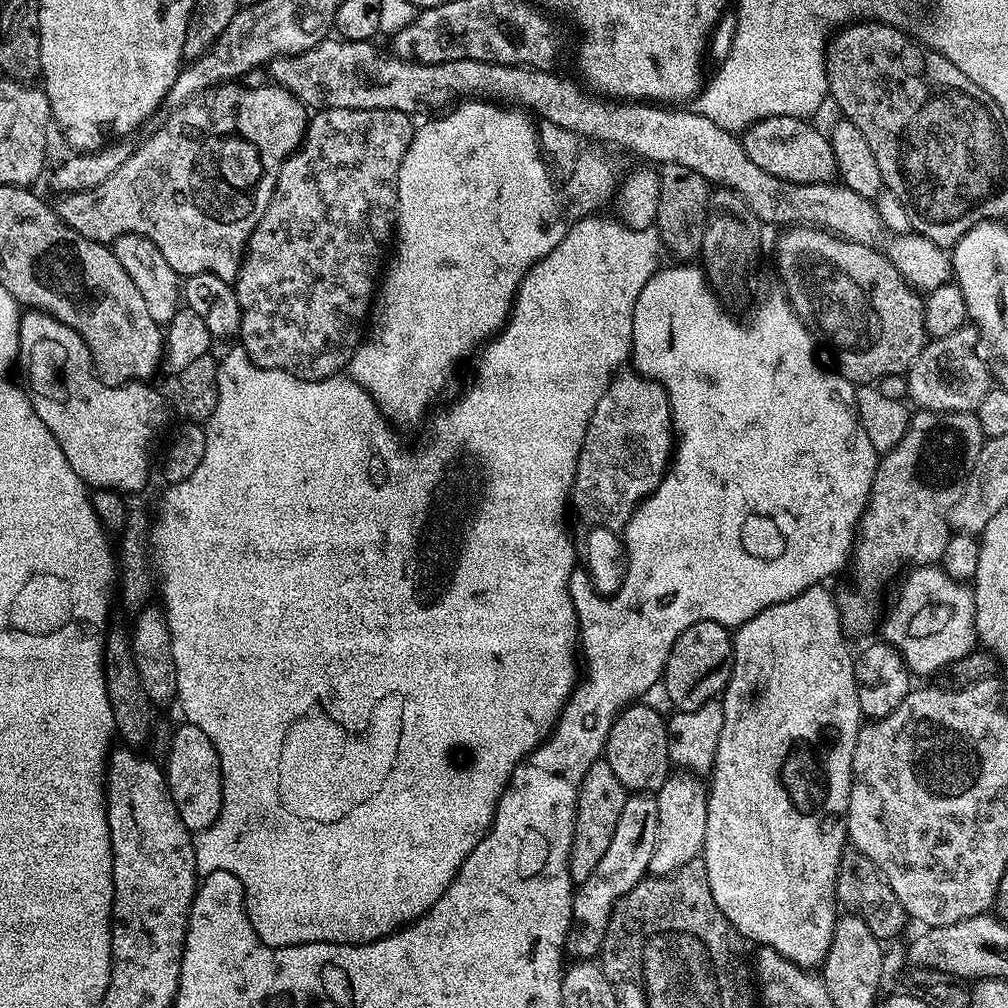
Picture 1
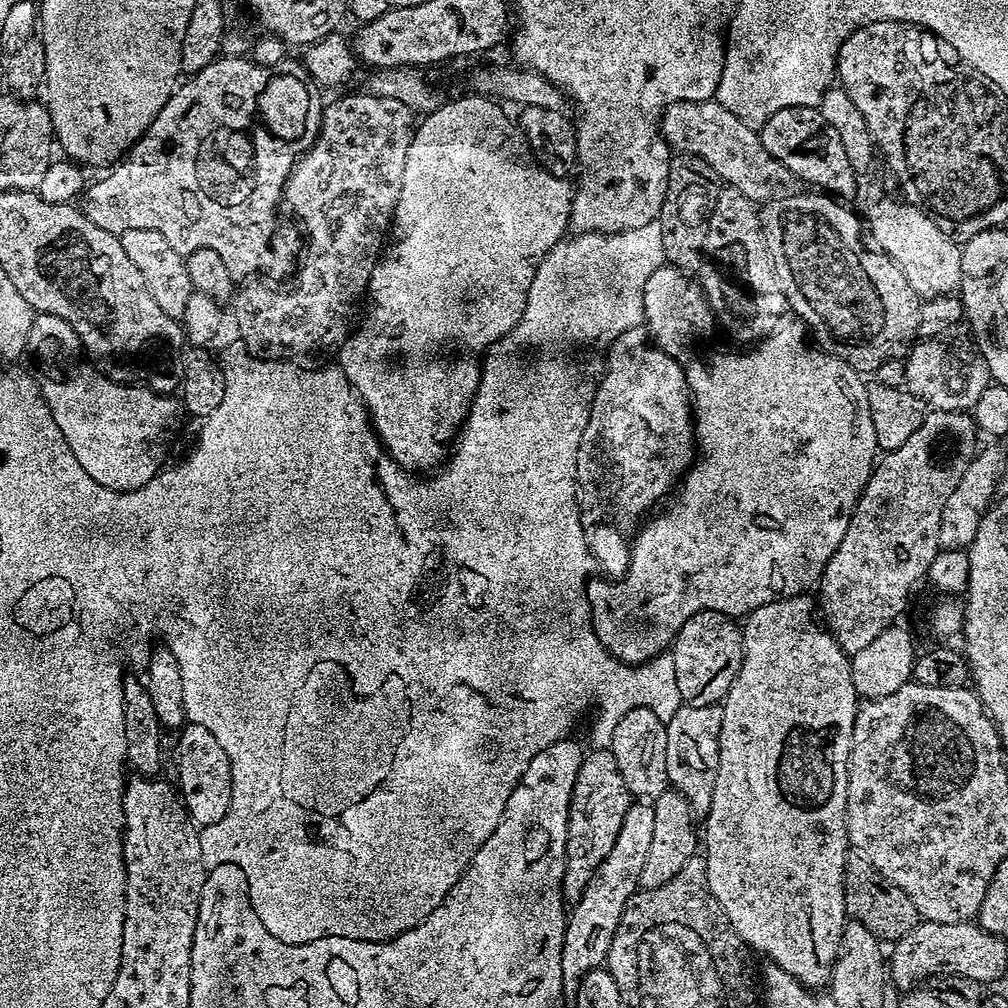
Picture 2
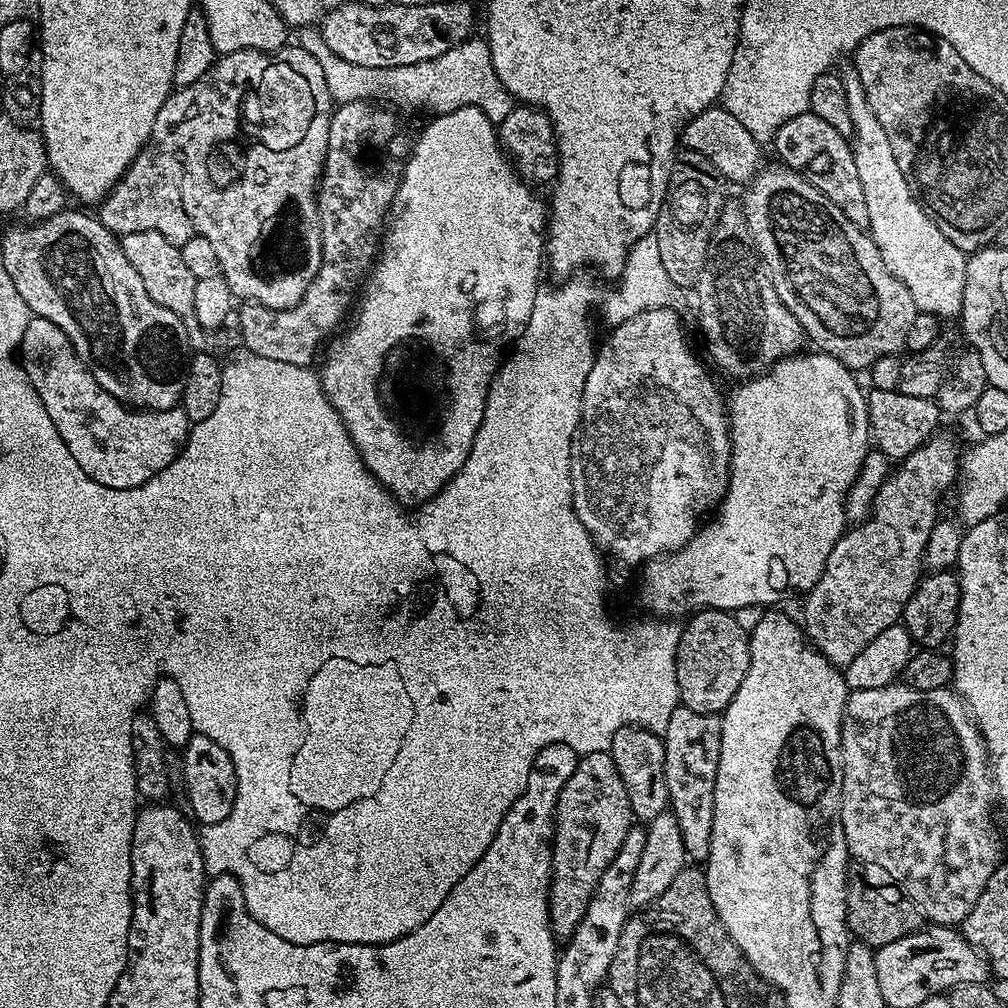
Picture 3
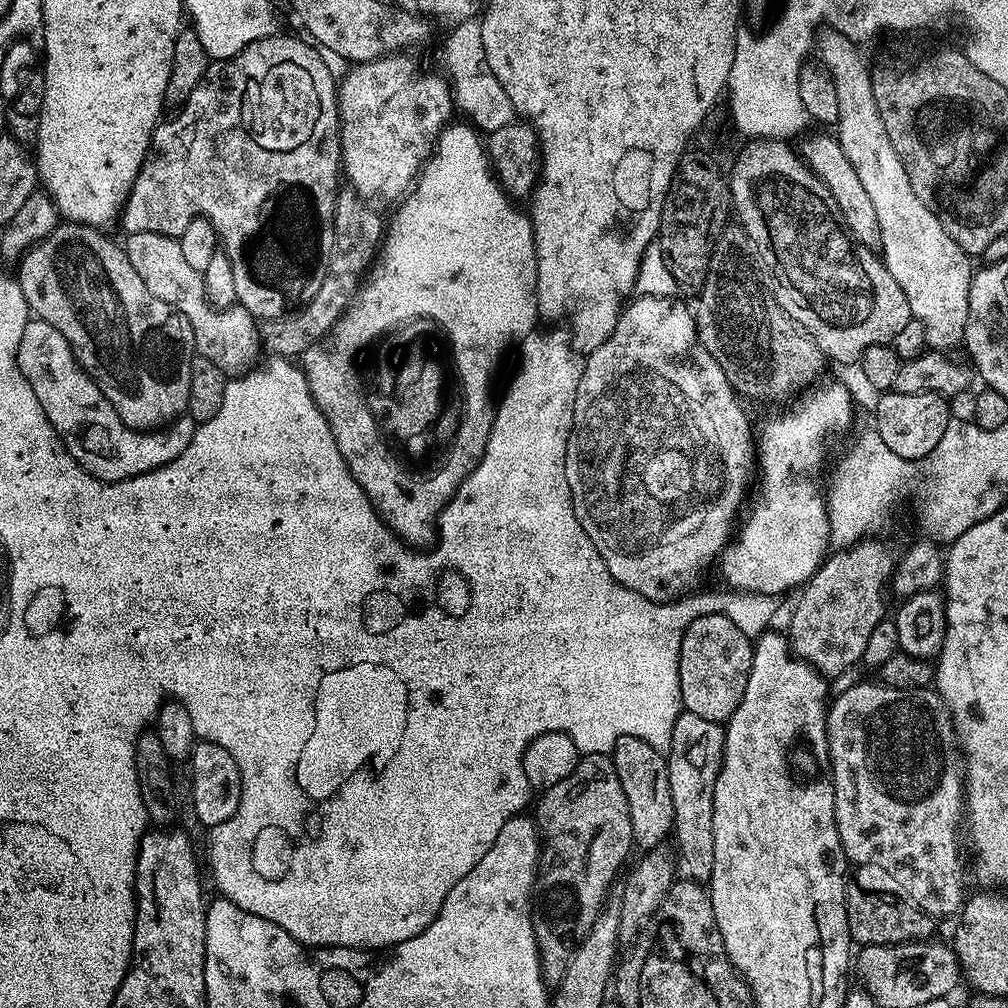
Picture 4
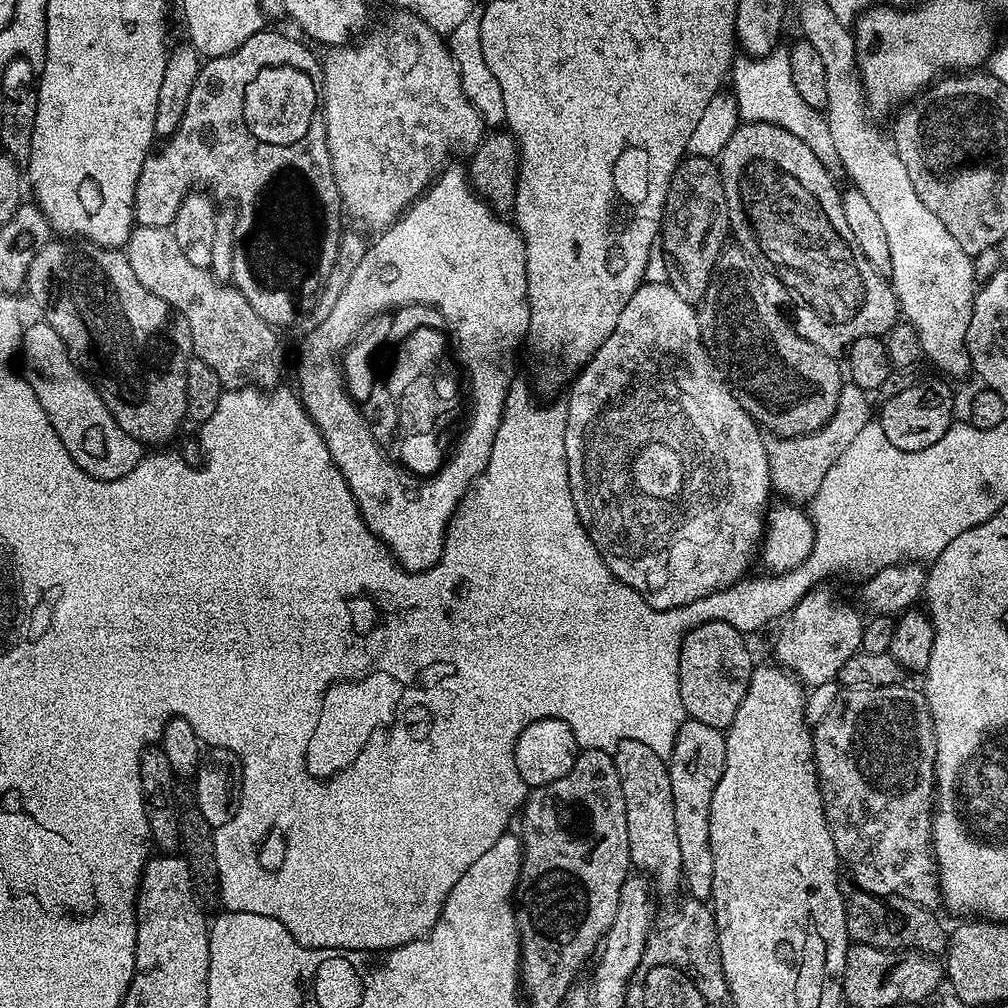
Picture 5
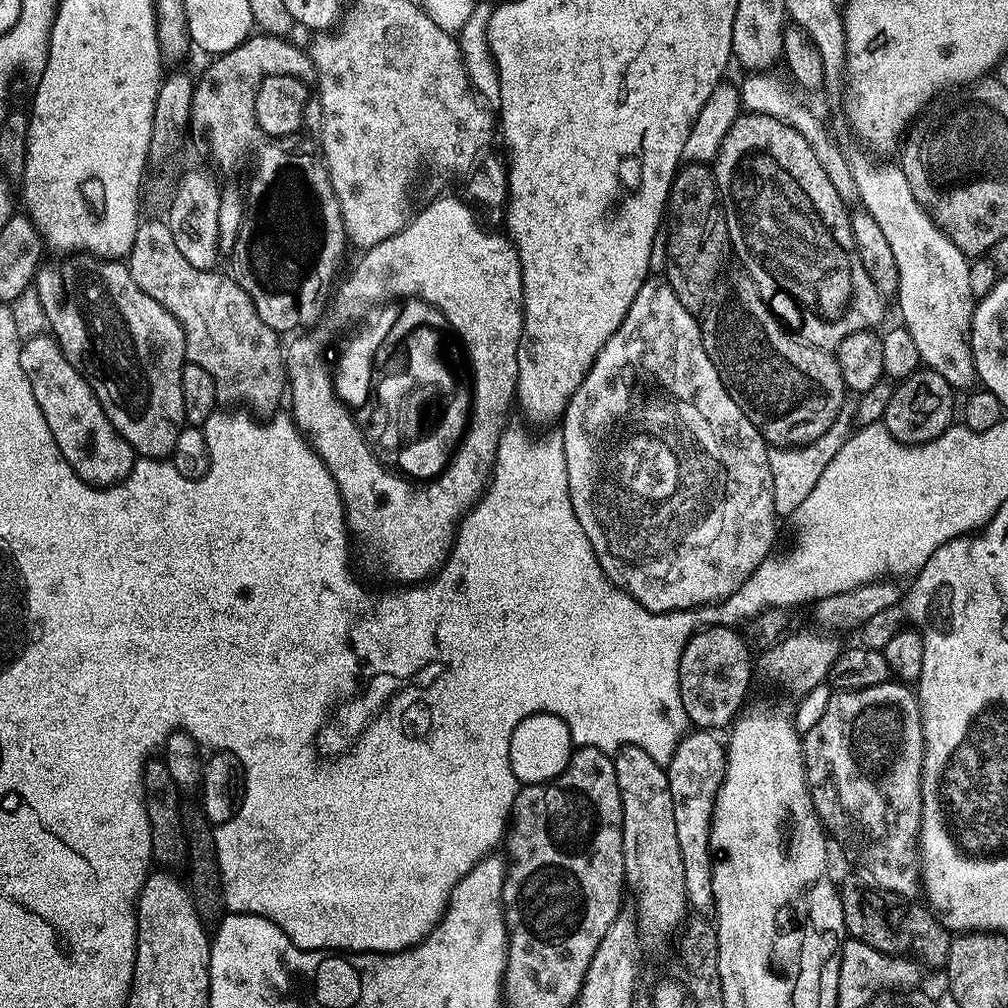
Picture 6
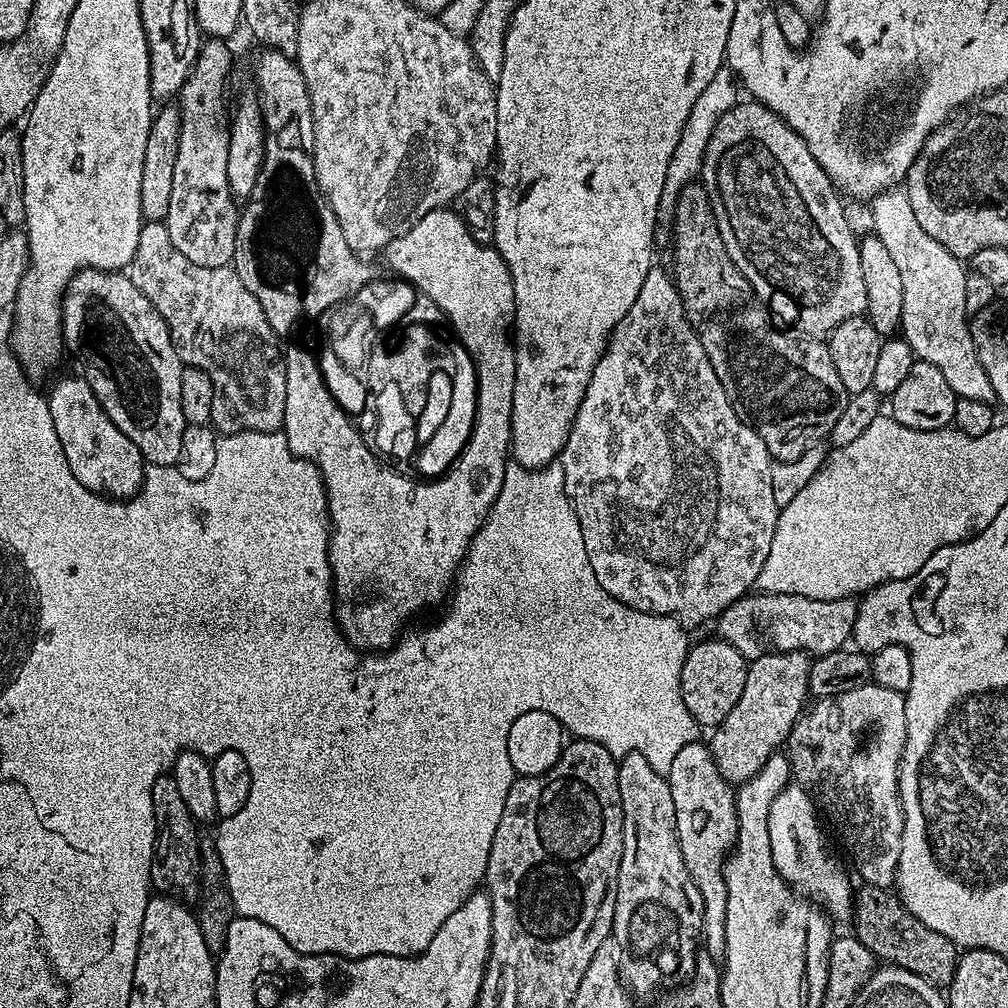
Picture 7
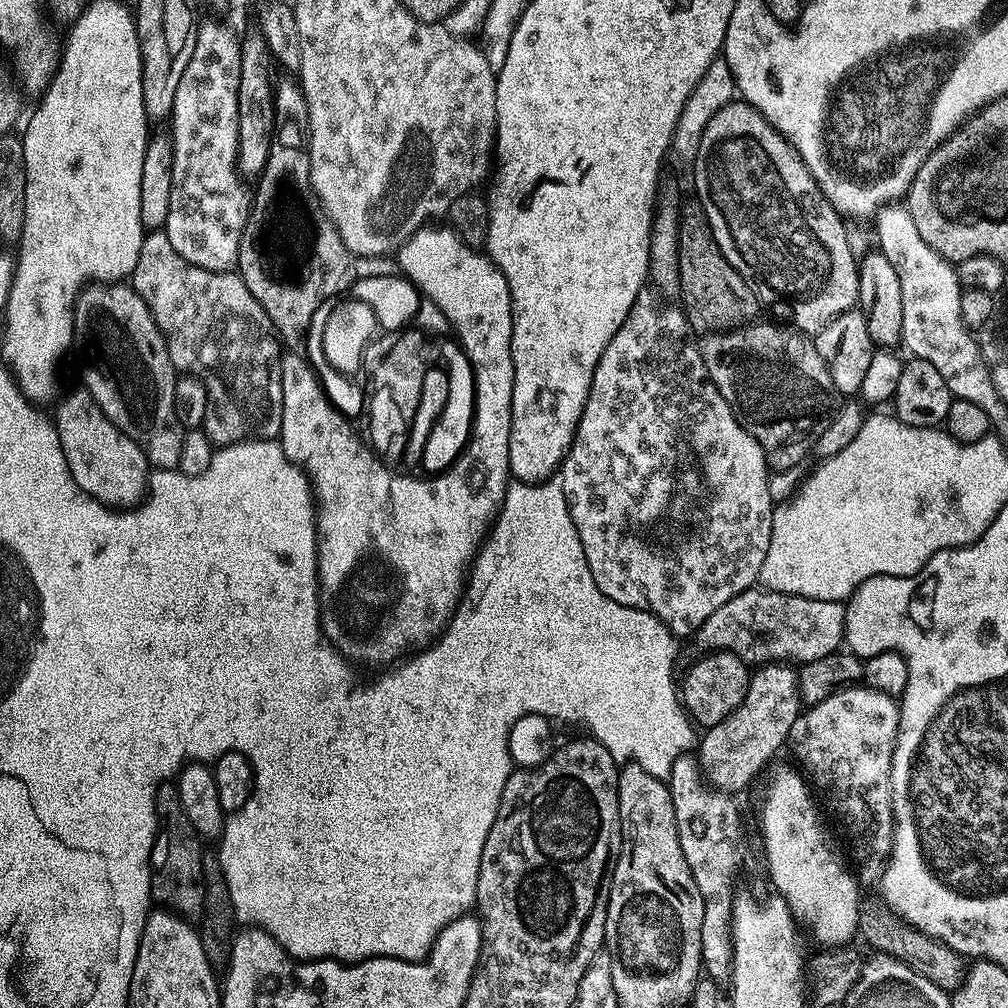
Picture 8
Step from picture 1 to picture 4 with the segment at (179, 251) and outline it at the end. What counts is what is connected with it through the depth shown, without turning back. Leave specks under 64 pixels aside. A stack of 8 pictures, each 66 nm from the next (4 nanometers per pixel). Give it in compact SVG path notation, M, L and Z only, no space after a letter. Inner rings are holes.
M212 72L212 84L208 84L208 88L200 88L200 92L190 94L184 105L177 111L180 112L177 116L172 116L169 120L168 117L161 119L160 123L157 124L156 129L152 132L150 151L145 156L144 164L134 178L132 192L124 201L123 209L118 217L118 224L124 227L125 233L153 232L154 234L178 238L193 218L206 218L214 226L219 247L228 255L232 263L234 290L239 307L244 308L251 316L257 317L261 321L276 320L279 316L287 316L288 313L295 312L297 308L307 304L310 298L314 298L314 294L322 286L322 278L326 274L326 266L333 246L334 206L338 195L336 176L338 180L342 172L342 165L337 152L338 96L335 91L325 91L322 98L320 126L316 127L314 140L307 140L307 138L304 140L304 152L292 152L292 156L272 156L272 152L264 152L264 148L256 148L256 140L248 140L248 132L244 132L244 128L240 128L240 116L236 116L236 112L232 112L232 104L236 104L236 100L224 100L224 88L220 88L220 72ZM248 228L256 228L256 284L252 284L252 280L248 280L248 272L244 272L244 260L240 260L240 240L244 240L244 232L248 232Z

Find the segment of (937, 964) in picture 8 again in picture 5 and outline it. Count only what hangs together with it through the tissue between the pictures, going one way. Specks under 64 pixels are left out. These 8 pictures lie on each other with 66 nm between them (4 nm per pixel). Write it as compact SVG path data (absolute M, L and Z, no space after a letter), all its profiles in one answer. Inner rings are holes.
M845 883L842 891L849 941L884 948L888 952L940 954L947 949L949 933L946 928L944 932L935 911L918 906L901 896L875 896L856 884Z

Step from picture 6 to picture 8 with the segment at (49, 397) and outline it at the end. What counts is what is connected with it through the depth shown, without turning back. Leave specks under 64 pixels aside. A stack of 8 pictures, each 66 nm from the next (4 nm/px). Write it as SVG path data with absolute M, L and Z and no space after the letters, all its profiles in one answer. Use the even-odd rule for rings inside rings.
M87 390L79 391L70 393L64 401L61 399L55 405L57 408L54 423L62 442L62 454L66 454L66 462L70 466L70 474L74 478L74 482L78 482L82 491L90 494L105 508L109 510L131 509L145 499L148 491L150 475L148 460L144 456L144 451L125 432L118 430L118 426L114 426L114 422L110 422L110 418L106 418L106 414L102 414L98 402L94 402L92 395Z

